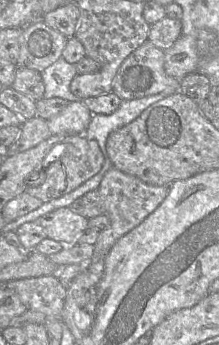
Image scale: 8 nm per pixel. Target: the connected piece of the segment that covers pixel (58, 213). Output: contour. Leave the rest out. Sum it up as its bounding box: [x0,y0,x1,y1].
[35,207,88,246]

